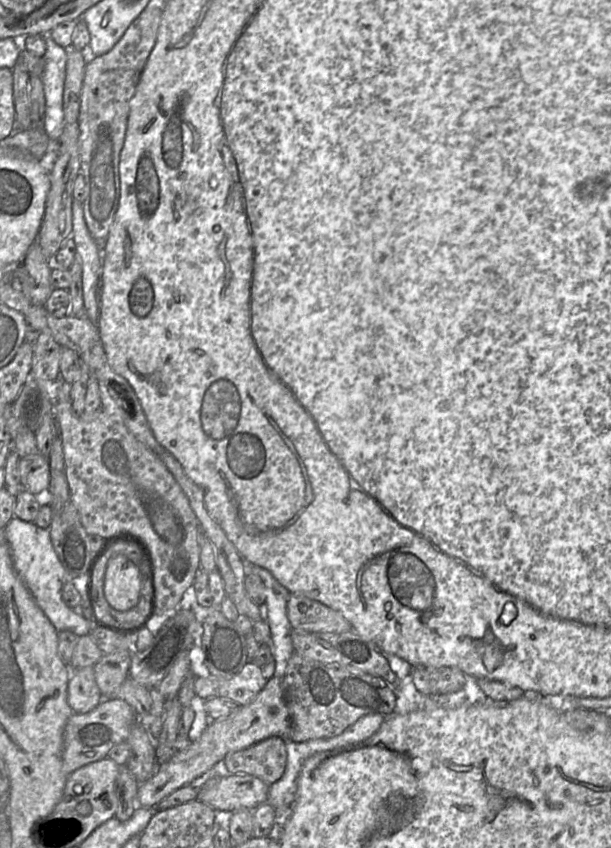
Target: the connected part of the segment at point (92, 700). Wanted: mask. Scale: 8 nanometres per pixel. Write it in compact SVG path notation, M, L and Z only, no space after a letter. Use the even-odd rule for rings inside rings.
M94 666L71 669L67 699L77 714L87 713L99 705L103 697L95 680Z

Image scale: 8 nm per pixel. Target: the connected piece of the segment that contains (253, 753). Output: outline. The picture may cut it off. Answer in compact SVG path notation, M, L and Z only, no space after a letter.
M271 736L243 750L227 754L222 770L230 774L253 775L271 785L283 775L286 758L285 740Z

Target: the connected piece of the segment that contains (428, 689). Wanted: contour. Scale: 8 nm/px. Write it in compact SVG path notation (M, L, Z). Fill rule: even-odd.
M412 666L411 676L419 692L426 695L440 695L461 690L468 675L456 667Z

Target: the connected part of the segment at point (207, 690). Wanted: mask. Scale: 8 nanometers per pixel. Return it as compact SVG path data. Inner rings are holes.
M247 662L230 678L219 678L213 675L196 677L194 691L195 695L203 700L228 698L237 705L246 705L265 687L267 681L258 666Z

